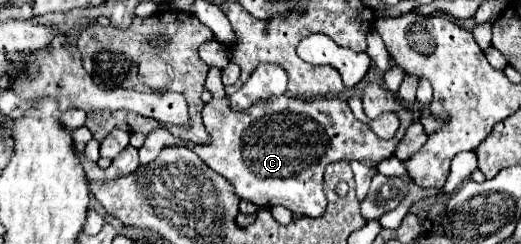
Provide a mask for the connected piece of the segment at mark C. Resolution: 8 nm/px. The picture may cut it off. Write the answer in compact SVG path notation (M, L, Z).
M378 85L378 113L374 111L374 117L384 113L384 111L394 111L400 117L400 129L392 139L378 139L378 135L374 135L370 131L368 125L360 123L348 103L344 103L344 99L340 97L322 97L322 99L294 99L288 95L280 95L274 99L258 99L258 103L254 103L254 107L250 107L250 111L230 111L230 99L222 97L222 99L212 99L210 103L204 105L204 127L208 129L212 143L210 145L188 145L210 169L214 169L216 173L220 173L222 177L226 177L234 189L236 195L240 199L246 199L250 203L254 203L256 207L274 207L274 205L282 205L286 209L290 209L294 215L304 215L304 217L322 217L326 211L326 197L322 191L322 175L324 175L324 167L334 163L334 161L360 161L366 167L378 167L380 161L388 159L396 145L400 143L406 127L412 123L414 113L404 107L404 103L400 101L398 95L386 91L384 87Z

